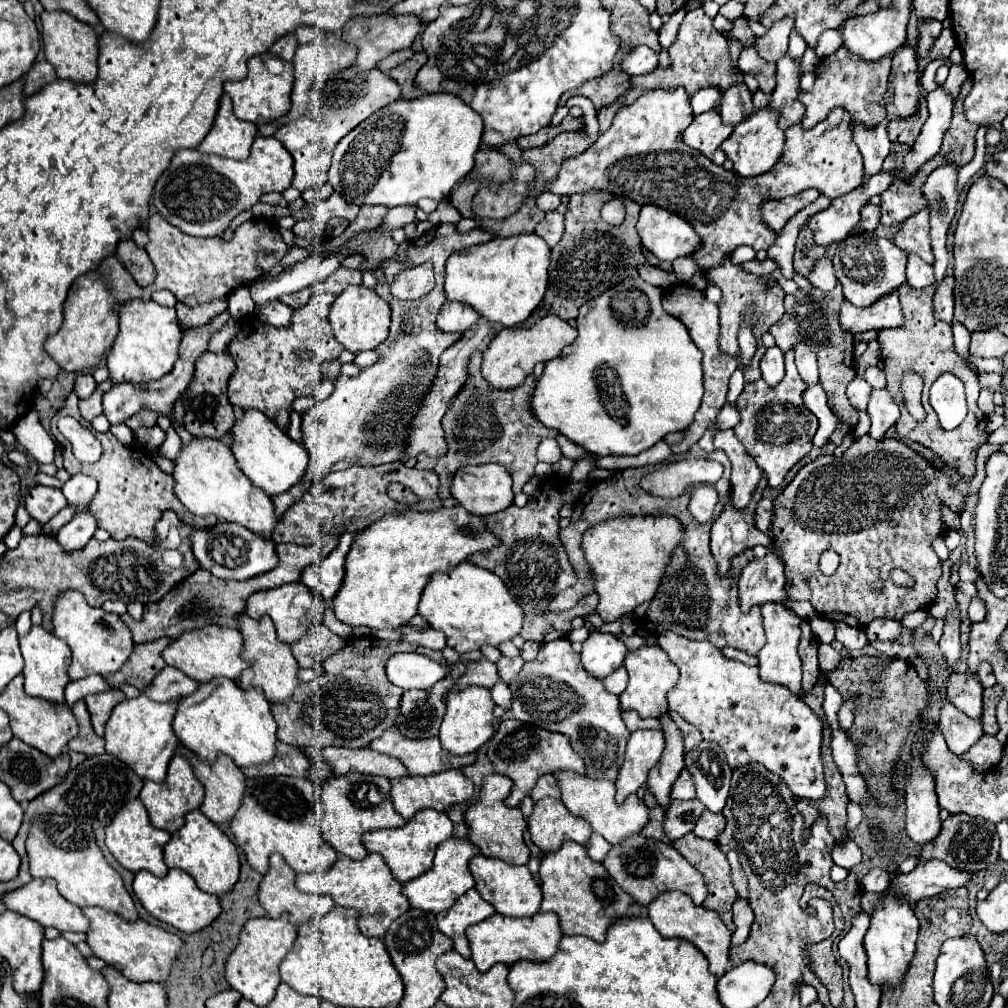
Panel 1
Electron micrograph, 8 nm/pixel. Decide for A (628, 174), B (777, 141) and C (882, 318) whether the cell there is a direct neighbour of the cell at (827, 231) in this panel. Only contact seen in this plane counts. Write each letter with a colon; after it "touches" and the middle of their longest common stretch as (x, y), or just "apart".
A: touches (847, 193)
B: apart
C: apart

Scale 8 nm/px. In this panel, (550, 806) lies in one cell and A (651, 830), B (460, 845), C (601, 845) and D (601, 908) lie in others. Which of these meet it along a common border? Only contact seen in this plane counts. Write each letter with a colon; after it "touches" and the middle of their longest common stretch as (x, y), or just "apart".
A: apart
B: apart
C: touches (589, 838)
D: touches (563, 844)

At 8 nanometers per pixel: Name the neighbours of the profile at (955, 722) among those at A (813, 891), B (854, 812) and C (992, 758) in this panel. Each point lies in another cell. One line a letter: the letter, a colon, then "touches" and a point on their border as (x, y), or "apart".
A: apart
B: apart
C: touches (973, 745)

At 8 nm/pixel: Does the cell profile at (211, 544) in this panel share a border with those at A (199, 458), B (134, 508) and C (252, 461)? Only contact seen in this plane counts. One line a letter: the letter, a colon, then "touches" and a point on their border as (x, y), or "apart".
A: touches (247, 529)
B: touches (205, 526)
C: apart

